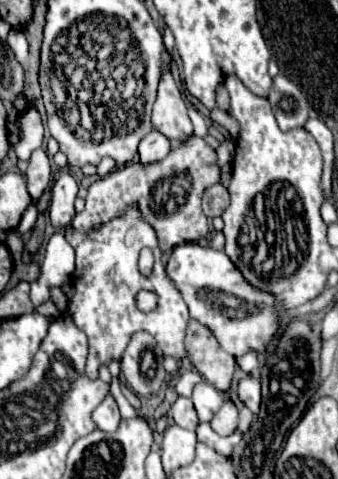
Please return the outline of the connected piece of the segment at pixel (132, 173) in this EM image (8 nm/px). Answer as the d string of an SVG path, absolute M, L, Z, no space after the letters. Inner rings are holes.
M191 134L185 142L175 146L161 162L129 162L123 168L115 168L101 180L93 182L85 198L85 210L73 218L71 226L79 232L89 232L95 224L105 224L111 218L119 216L127 204L137 202L143 216L147 216L149 224L157 232L159 248L167 252L183 242L197 242L199 238L207 236L209 226L207 216L201 212L201 192L217 180L219 166L215 160L215 150L209 148L201 136Z

